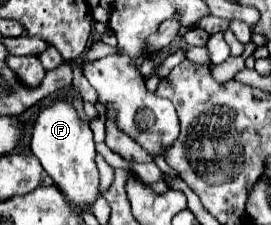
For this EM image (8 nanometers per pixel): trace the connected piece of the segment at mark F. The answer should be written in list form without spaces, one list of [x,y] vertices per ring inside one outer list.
[[[57,101],[43,109],[31,129],[29,147],[39,159],[43,169],[55,181],[55,185],[65,193],[69,203],[75,207],[89,207],[99,195],[99,173],[95,167],[95,143],[91,127],[79,117],[77,109],[69,101]]]

